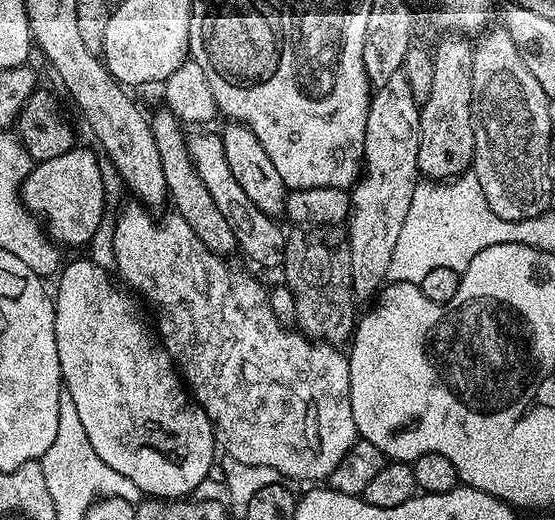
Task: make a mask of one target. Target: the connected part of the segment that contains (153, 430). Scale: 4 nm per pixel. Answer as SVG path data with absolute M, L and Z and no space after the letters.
M90 258L68 264L60 269L61 281L55 291L55 346L64 391L71 394L75 410L79 410L79 422L83 422L95 454L111 470L135 482L146 497L180 500L196 493L193 491L215 468L213 427L207 414L187 391L150 321L145 321L138 297L120 283L112 284L110 273Z

